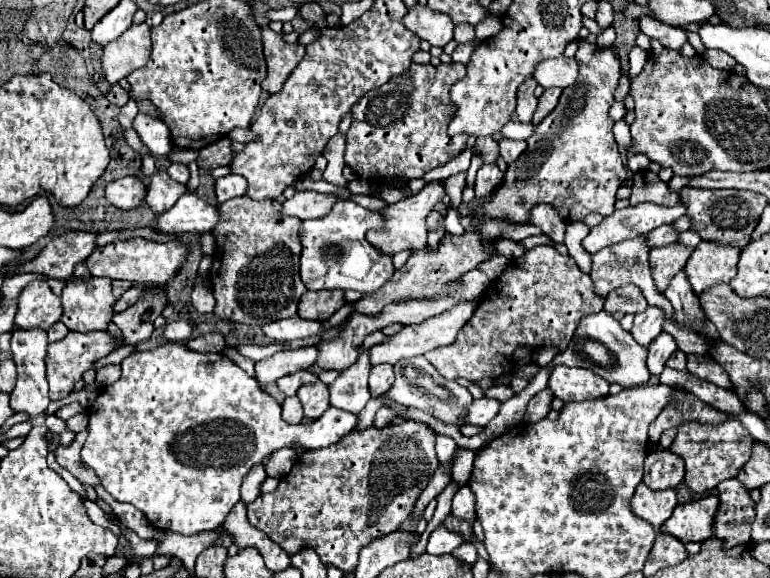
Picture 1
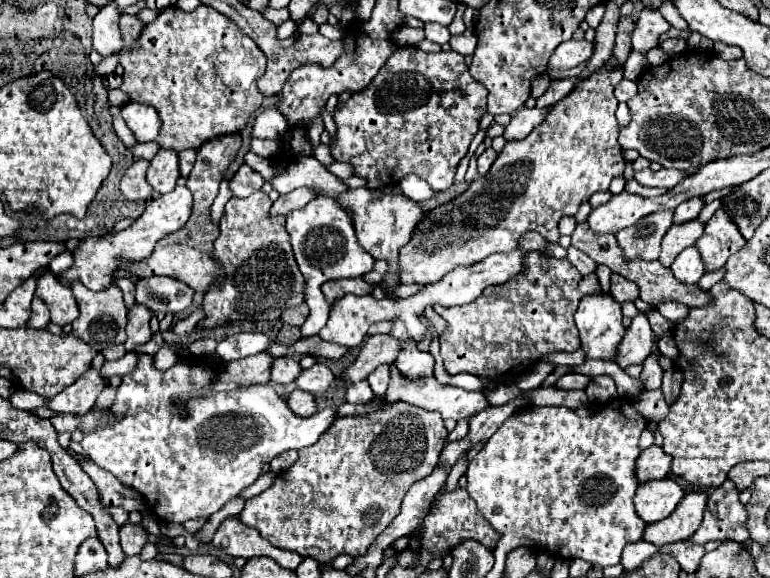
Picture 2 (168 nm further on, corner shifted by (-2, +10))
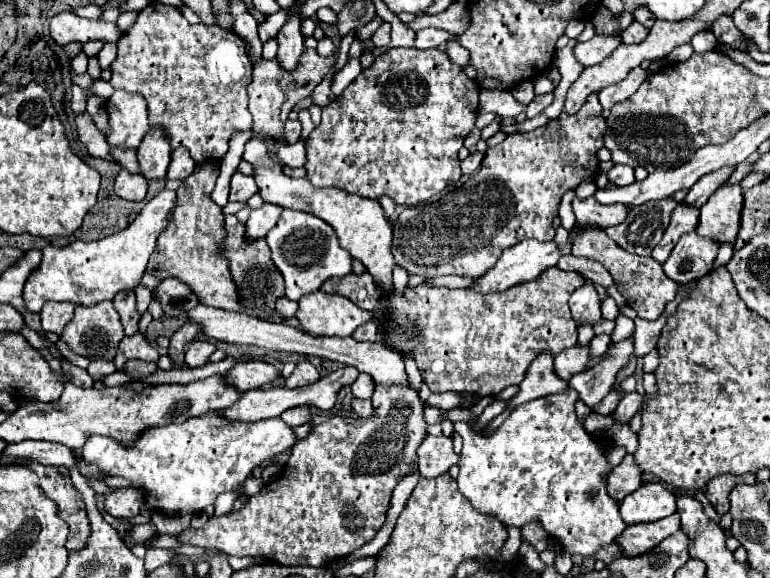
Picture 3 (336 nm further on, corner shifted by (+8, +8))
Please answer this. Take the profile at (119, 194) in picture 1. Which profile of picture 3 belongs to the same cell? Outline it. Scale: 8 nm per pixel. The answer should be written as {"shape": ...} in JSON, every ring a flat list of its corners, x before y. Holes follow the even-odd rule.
{"shape":[[122,169,116,177,116,195,126,199,126,201,142,201,146,197,146,191,148,191,148,183,146,179,138,173,130,173,126,169]]}

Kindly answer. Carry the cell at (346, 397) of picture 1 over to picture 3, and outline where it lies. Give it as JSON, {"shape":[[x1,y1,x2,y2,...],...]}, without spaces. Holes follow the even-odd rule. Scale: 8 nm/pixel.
{"shape":[[352,399,352,409,358,417,362,419,368,419,374,415,374,407,372,407,372,401,358,401,358,399]]}

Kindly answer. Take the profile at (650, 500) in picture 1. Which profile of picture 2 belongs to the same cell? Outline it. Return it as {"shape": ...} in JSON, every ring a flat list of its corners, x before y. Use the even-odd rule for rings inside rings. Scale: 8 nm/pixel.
{"shape":[[670,477,640,483,634,495,636,513,646,523,656,523,660,519,666,519,676,509,682,497,684,497,682,487]]}

